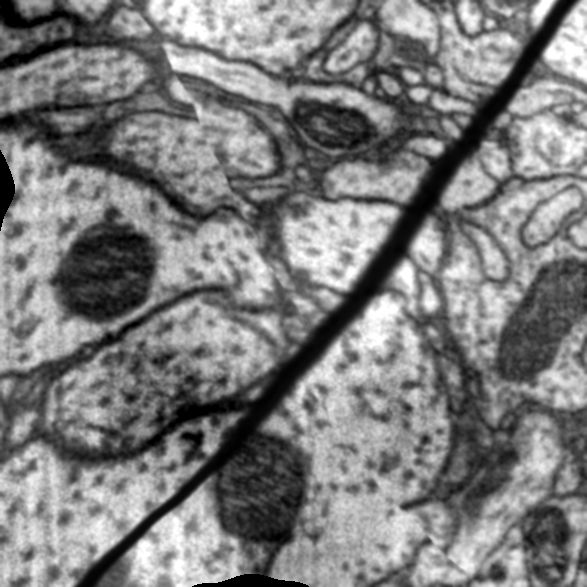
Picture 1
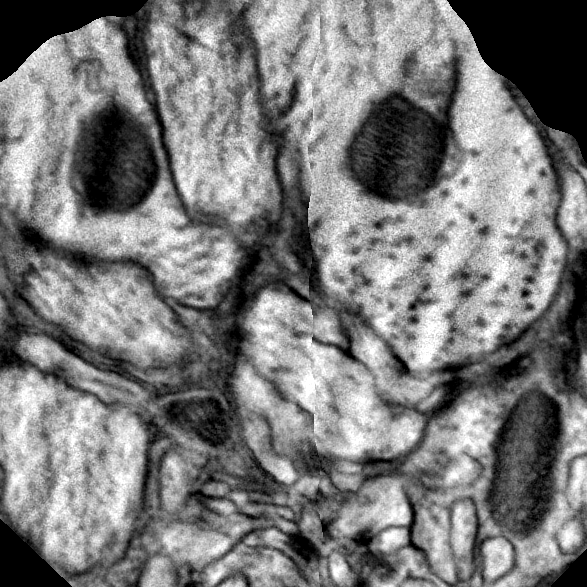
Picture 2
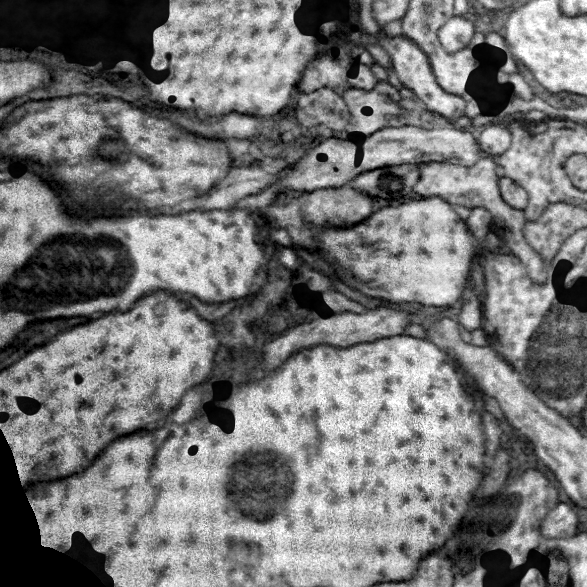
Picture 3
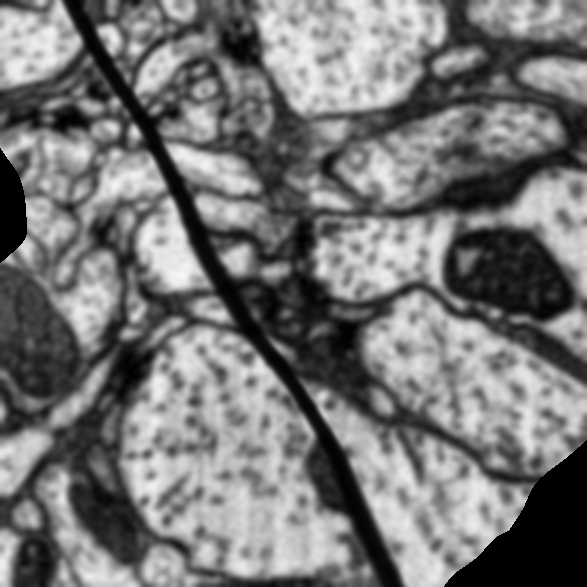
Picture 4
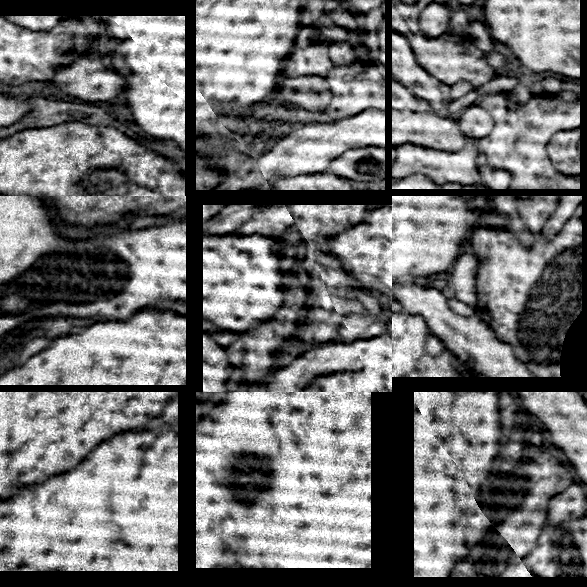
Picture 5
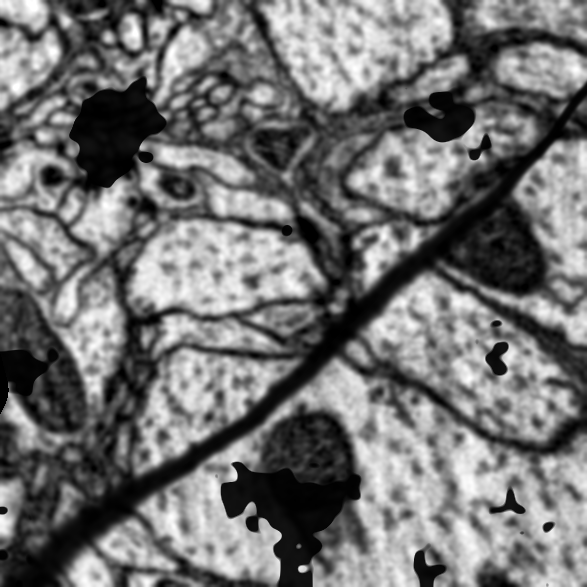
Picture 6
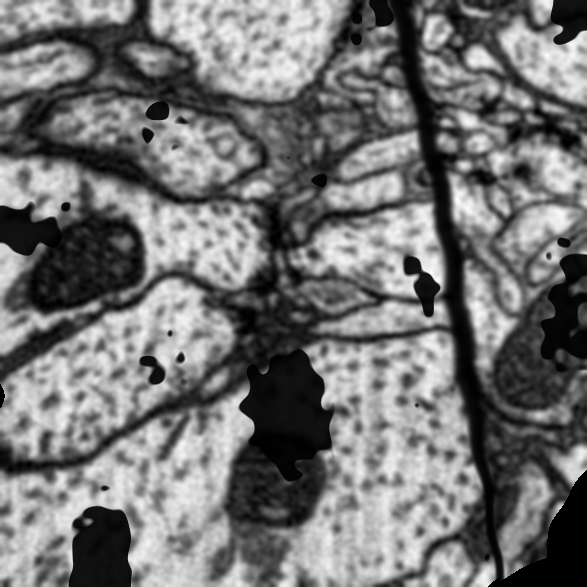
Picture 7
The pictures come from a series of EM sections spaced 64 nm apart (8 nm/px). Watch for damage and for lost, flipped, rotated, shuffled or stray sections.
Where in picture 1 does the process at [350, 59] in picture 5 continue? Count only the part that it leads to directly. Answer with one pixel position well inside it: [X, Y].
[388, 83]

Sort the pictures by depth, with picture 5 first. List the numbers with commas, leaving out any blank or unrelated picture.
5, 3, 4, 7, 6, 2, 1

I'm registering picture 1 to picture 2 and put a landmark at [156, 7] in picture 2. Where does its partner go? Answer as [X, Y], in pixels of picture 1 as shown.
[29, 420]

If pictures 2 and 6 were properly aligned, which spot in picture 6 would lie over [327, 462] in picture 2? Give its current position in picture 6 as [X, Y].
[172, 219]

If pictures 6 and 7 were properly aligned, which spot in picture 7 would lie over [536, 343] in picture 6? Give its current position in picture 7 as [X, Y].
[47, 353]

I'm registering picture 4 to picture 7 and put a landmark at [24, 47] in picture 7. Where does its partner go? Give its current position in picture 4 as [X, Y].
[567, 51]

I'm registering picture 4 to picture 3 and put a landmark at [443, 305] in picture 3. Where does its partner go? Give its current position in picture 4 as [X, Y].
[163, 294]

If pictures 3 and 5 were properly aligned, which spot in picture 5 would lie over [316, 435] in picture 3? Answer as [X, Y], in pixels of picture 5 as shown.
[304, 428]

